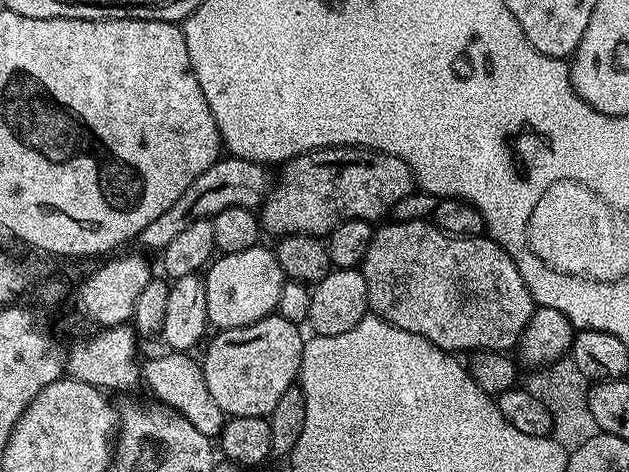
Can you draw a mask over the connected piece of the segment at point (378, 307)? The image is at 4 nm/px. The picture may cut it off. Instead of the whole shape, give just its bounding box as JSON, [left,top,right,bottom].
[359,221,535,352]

